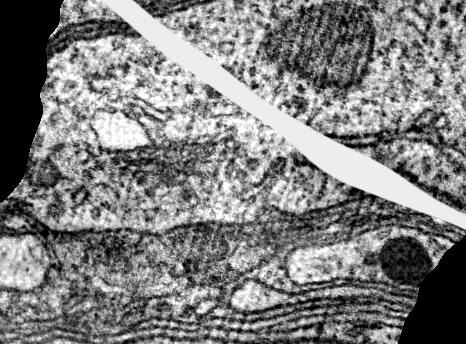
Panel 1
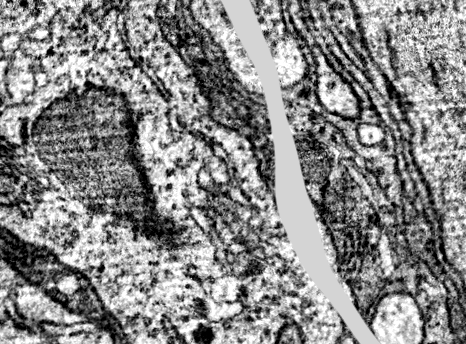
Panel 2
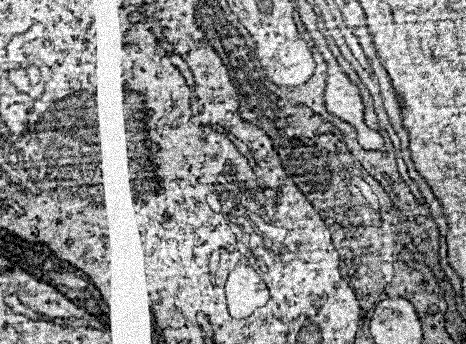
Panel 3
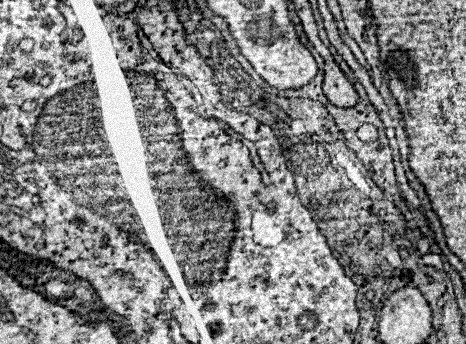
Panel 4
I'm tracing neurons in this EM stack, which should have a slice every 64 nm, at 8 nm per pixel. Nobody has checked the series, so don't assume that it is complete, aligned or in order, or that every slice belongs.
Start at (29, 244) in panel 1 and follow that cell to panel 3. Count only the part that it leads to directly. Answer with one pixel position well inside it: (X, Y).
(398, 335)

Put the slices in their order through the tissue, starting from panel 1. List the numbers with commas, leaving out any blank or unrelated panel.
1, 3, 2, 4

